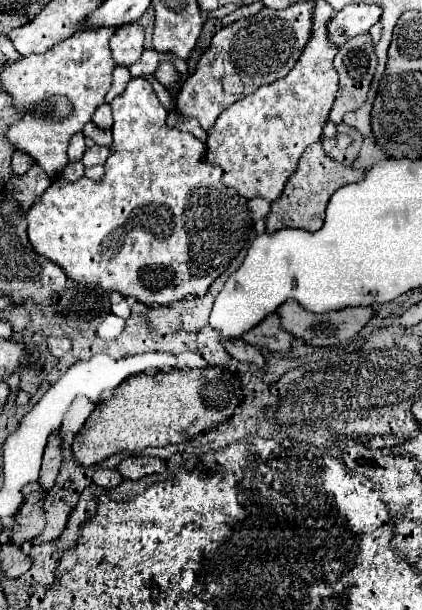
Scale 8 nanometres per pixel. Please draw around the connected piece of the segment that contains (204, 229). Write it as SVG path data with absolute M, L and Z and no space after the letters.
M132 78L130 84L126 84L126 92L110 102L110 106L114 114L111 128L114 142L104 164L104 178L100 182L80 178L72 184L54 180L40 200L24 212L28 240L40 256L64 268L70 280L120 292L124 298L132 296L148 306L168 306L190 294L204 296L216 276L222 274L248 244L248 236L254 228L248 200L222 184L222 168L204 160L204 142L190 132L174 130L166 124L168 112L146 80Z

